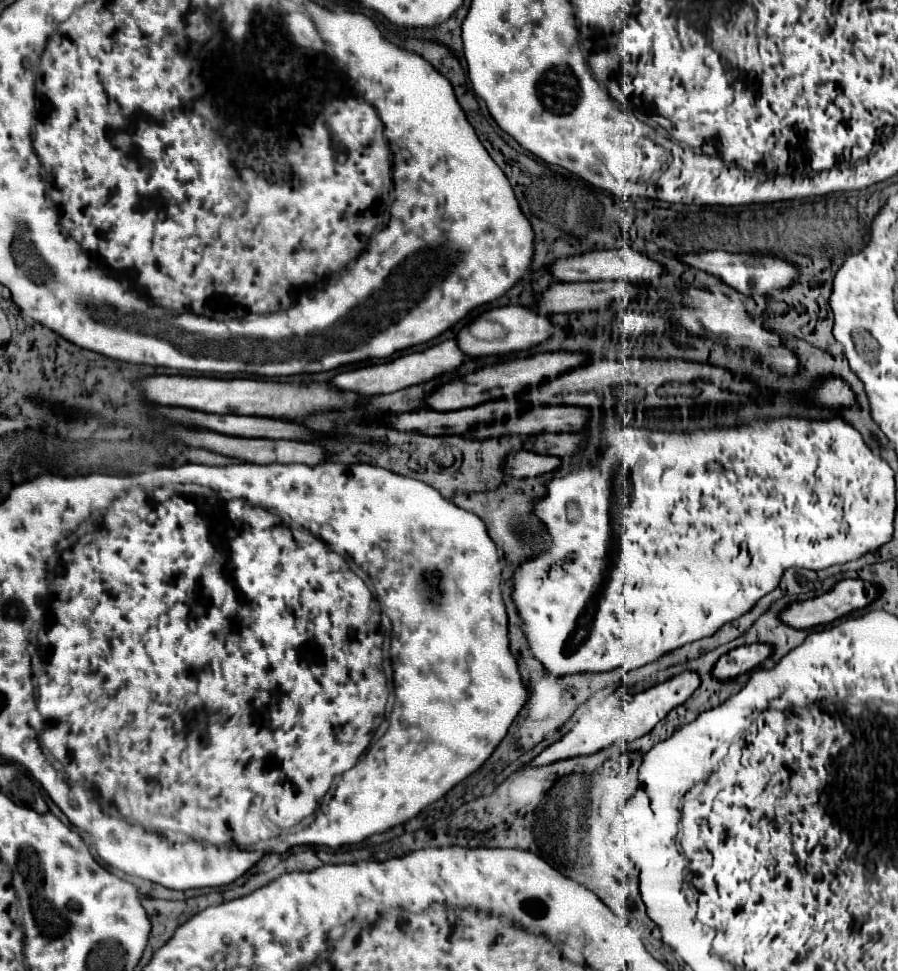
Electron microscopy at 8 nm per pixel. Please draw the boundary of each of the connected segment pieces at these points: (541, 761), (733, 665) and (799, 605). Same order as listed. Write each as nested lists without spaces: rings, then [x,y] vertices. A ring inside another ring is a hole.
[[[682,671],[678,675],[674,675],[672,679],[658,683],[642,693],[614,693],[608,699],[604,699],[598,707],[590,709],[574,727],[570,733],[566,733],[560,741],[556,741],[554,745],[550,745],[548,749],[544,749],[530,765],[538,767],[538,765],[548,765],[560,759],[570,759],[570,757],[578,757],[578,755],[592,755],[598,753],[600,749],[606,749],[618,741],[632,741],[638,739],[642,735],[646,735],[648,731],[652,731],[652,727],[662,721],[674,707],[682,705],[700,685],[700,675],[696,671]]]
[[[752,643],[752,645],[736,647],[734,651],[720,657],[720,661],[714,667],[714,675],[718,679],[726,681],[736,675],[748,673],[750,669],[760,665],[764,659],[768,659],[772,655],[772,651],[774,651],[774,647],[768,643]]]
[[[842,579],[824,595],[818,595],[814,599],[806,599],[806,601],[796,601],[796,603],[788,605],[780,613],[780,621],[792,629],[810,629],[816,625],[826,625],[826,623],[832,623],[834,619],[844,617],[856,609],[864,609],[866,605],[870,605],[870,601],[874,601],[874,597],[878,597],[880,591],[882,589],[878,589],[878,585],[870,585],[868,581],[862,581],[862,579]]]

